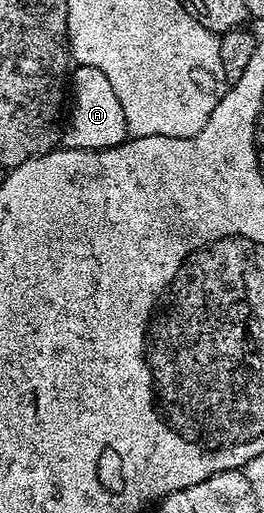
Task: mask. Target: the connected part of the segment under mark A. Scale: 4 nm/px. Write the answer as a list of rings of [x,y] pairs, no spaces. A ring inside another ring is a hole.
[[[77,65],[71,73],[71,108],[63,125],[64,148],[110,149],[127,140],[130,133],[127,119],[123,119],[123,103],[119,103],[119,97],[111,91],[107,75],[95,67]]]

